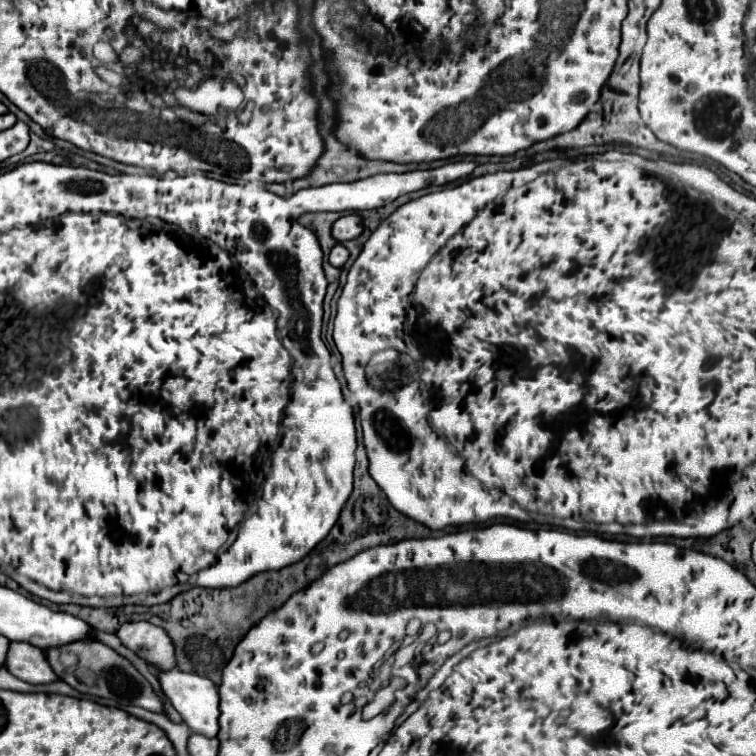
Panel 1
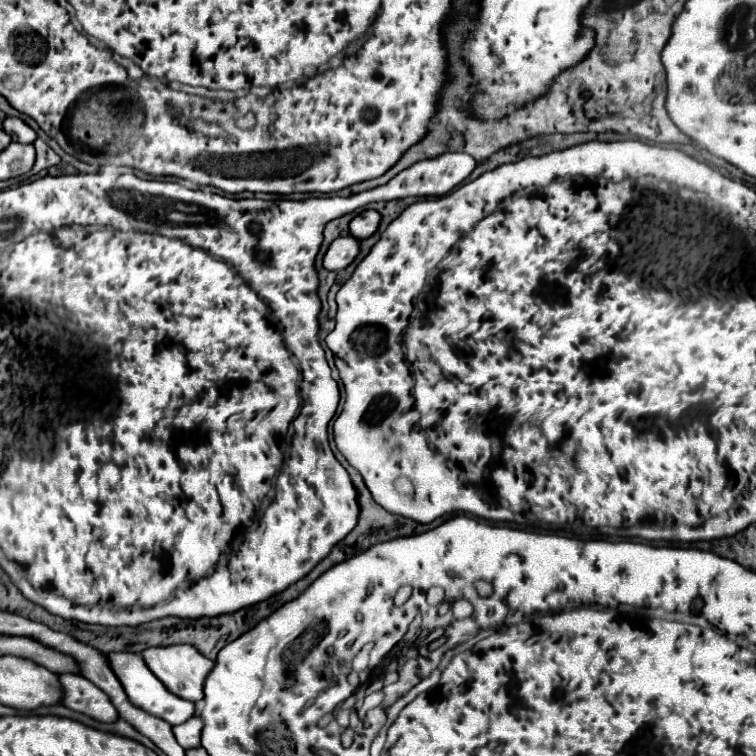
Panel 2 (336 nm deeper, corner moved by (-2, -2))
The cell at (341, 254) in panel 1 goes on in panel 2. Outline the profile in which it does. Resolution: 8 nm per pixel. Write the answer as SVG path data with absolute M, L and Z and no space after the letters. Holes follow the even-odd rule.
M344 236L344 238L336 238L328 252L324 254L324 262L322 266L326 270L332 272L340 272L346 266L350 266L354 262L354 258L360 254L360 240L356 240L354 236Z

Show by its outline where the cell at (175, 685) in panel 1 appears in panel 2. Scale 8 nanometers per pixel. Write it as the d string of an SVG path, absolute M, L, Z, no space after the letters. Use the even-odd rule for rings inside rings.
M110 652L110 654L106 654L106 660L108 660L112 672L116 674L116 678L120 680L120 684L124 686L124 692L126 692L128 700L130 700L136 708L140 708L140 710L144 710L144 712L148 712L148 714L152 714L152 716L156 716L156 718L162 718L162 720L166 720L166 722L172 724L172 726L182 724L182 722L186 722L190 716L194 716L194 712L196 712L194 704L188 702L188 700L184 700L184 698L174 696L174 694L148 670L148 666L146 666L146 662L142 660L140 654L132 654L132 652Z

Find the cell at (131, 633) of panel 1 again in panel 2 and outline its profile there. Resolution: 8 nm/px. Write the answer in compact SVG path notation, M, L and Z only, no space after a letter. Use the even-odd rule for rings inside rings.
M182 644L182 646L166 646L166 648L148 648L144 650L144 662L148 664L148 668L156 674L158 680L162 680L162 684L176 696L190 700L190 702L200 702L204 698L204 680L206 676L212 672L214 662L210 658L206 658L204 654L200 654L194 646Z

